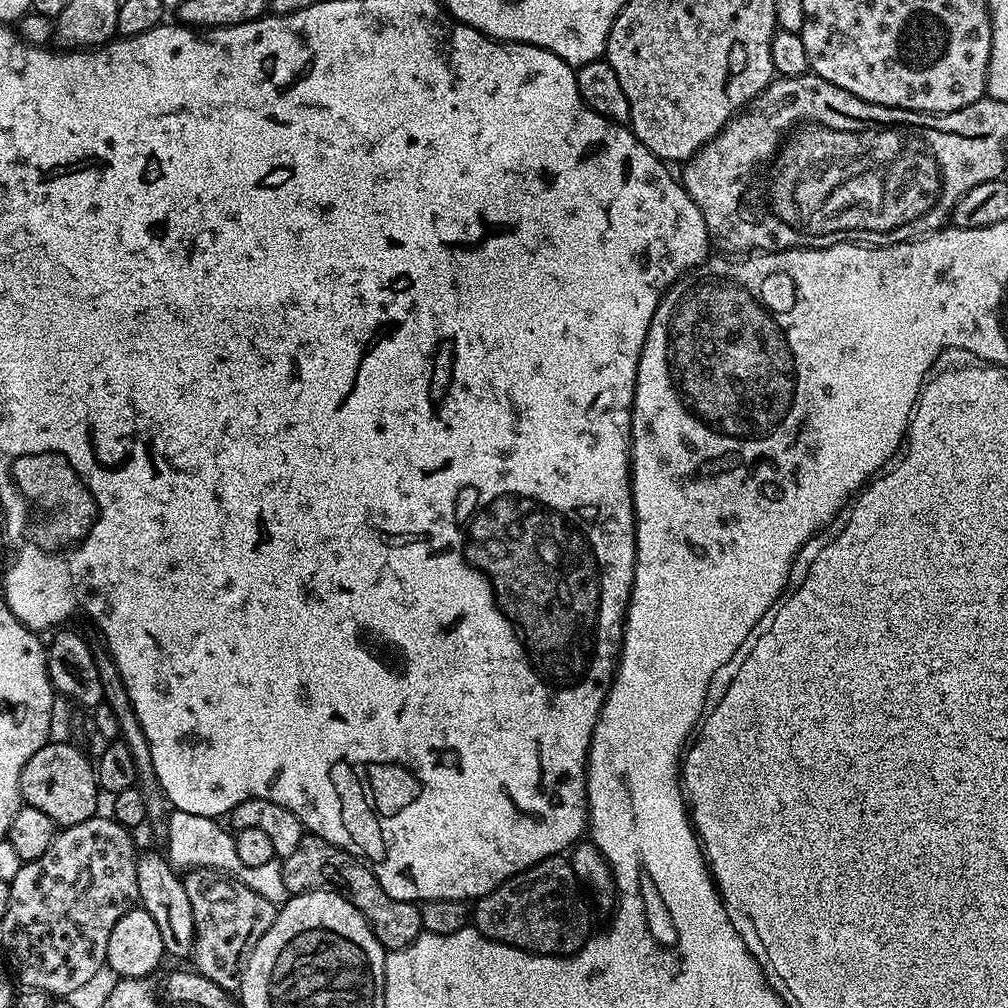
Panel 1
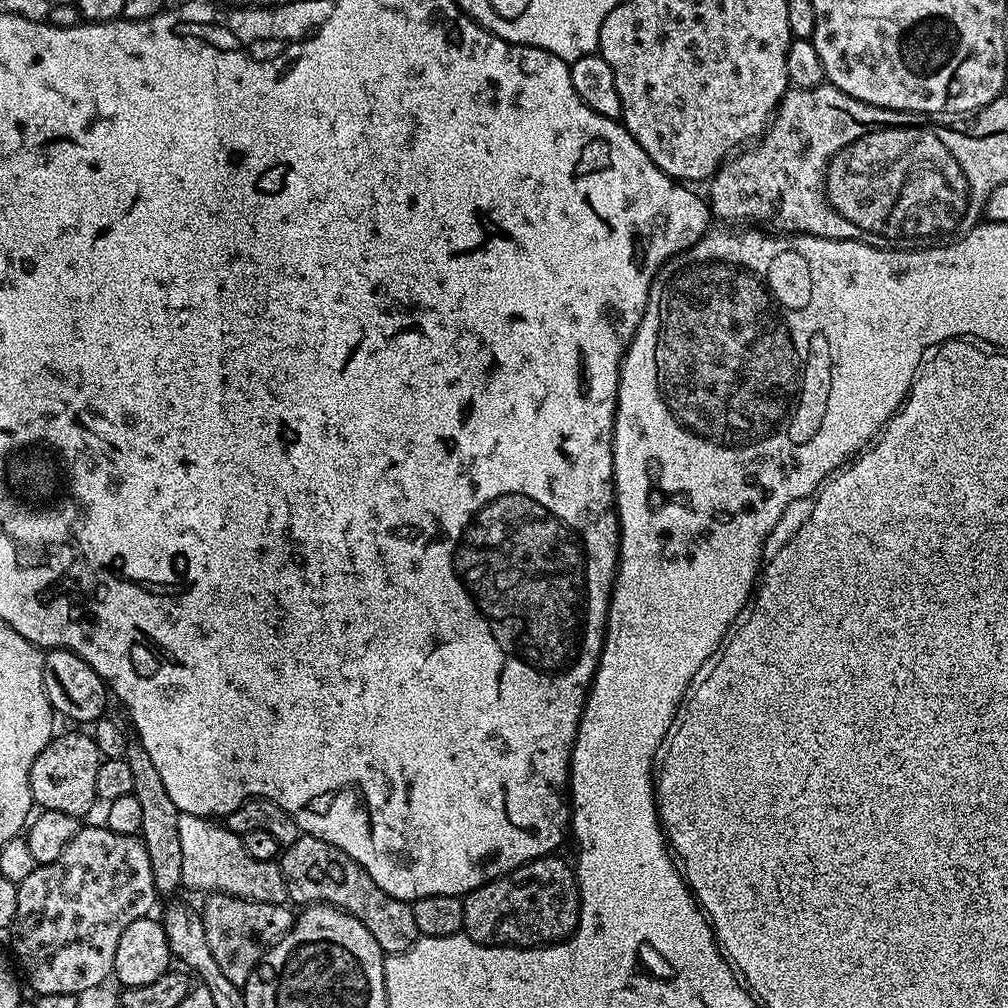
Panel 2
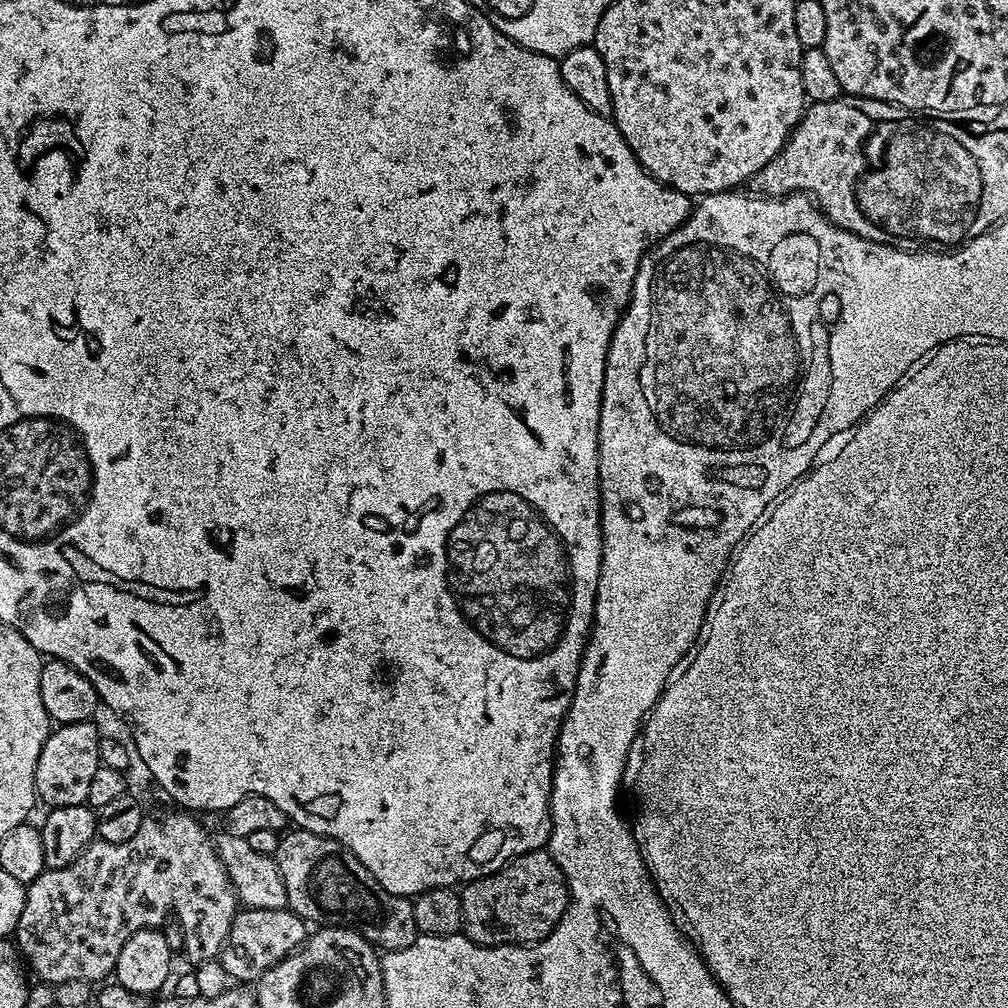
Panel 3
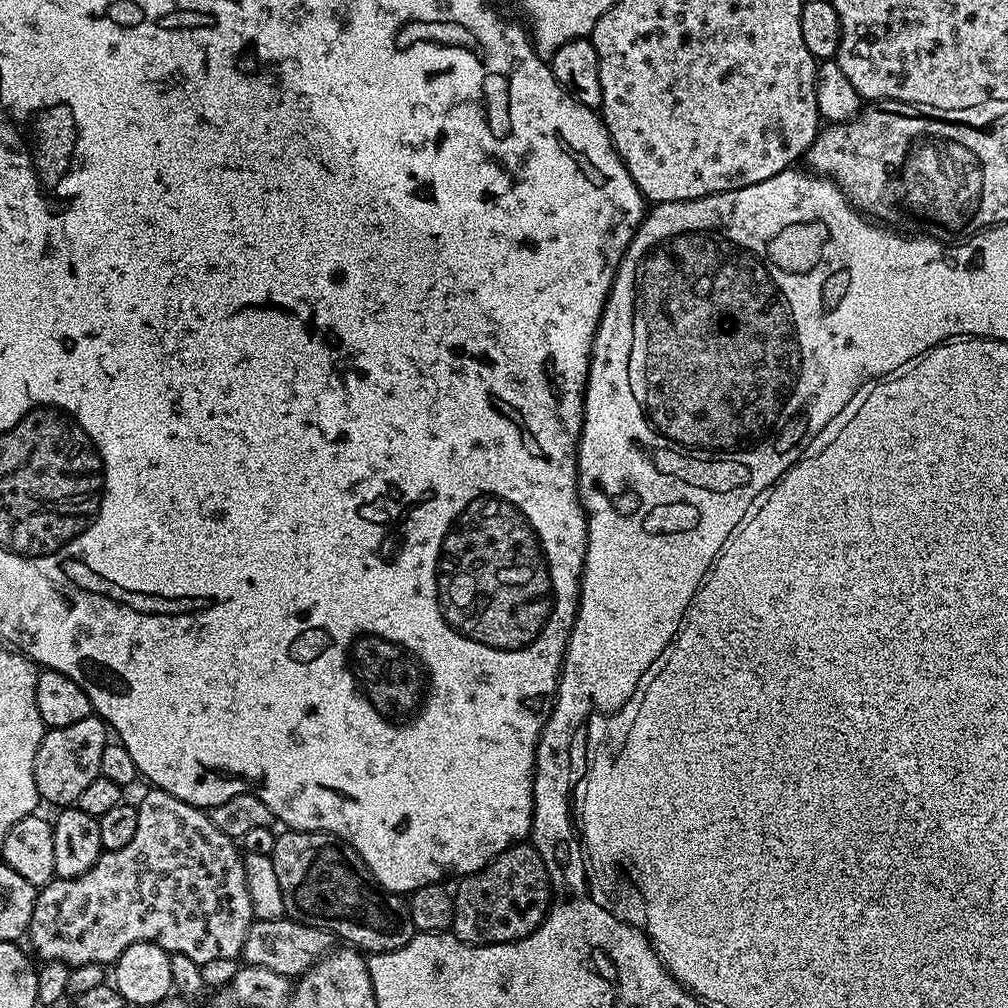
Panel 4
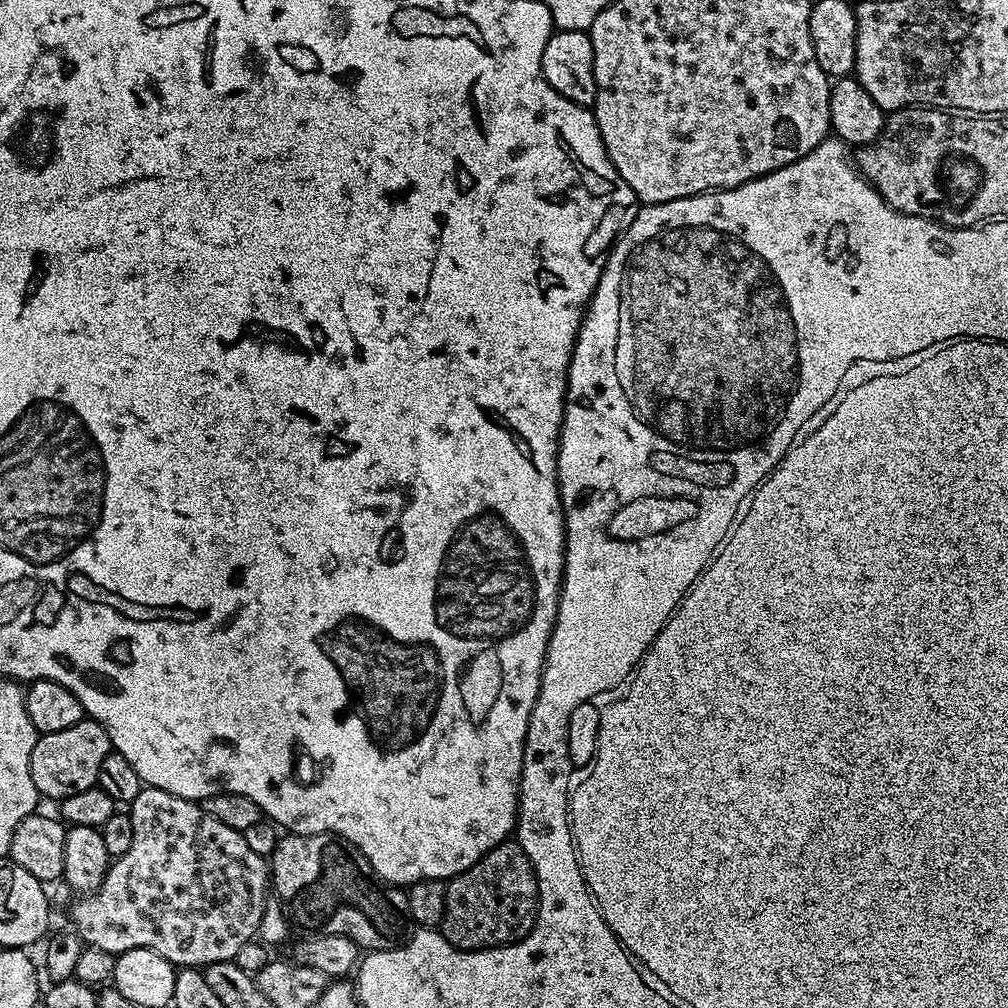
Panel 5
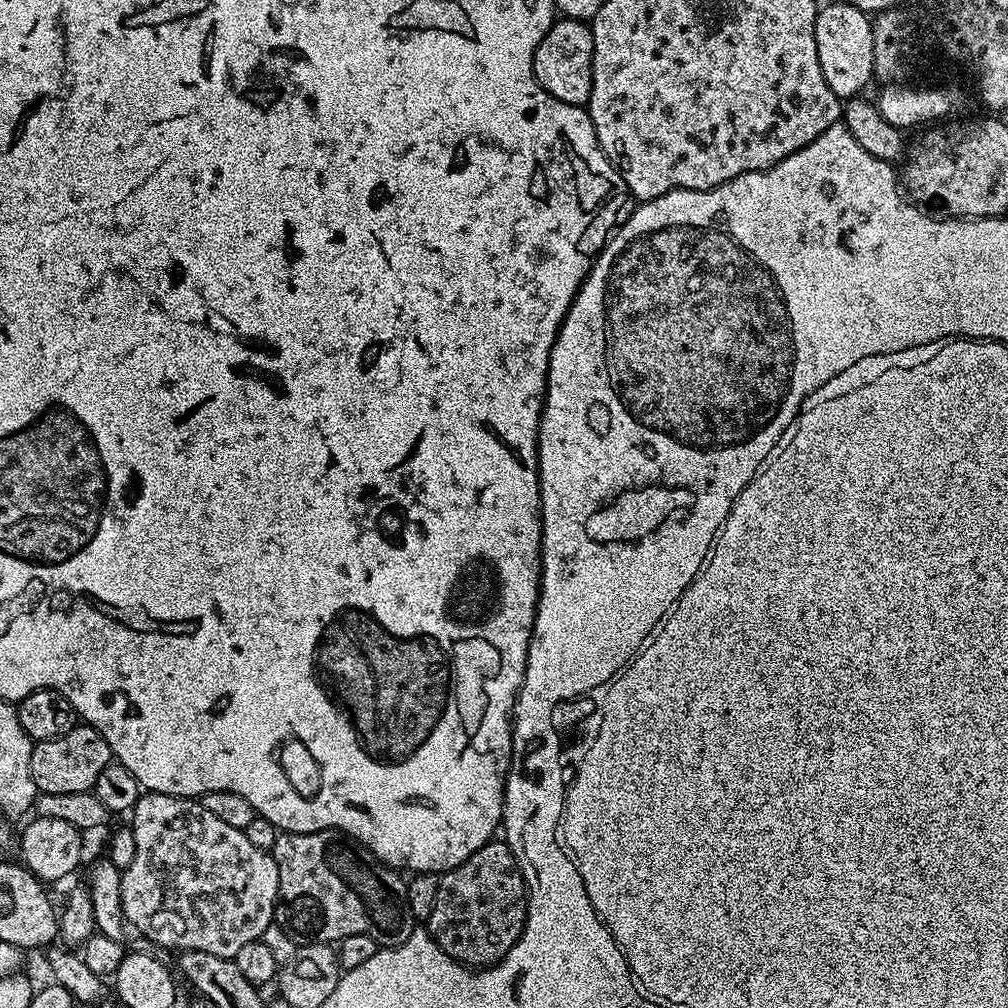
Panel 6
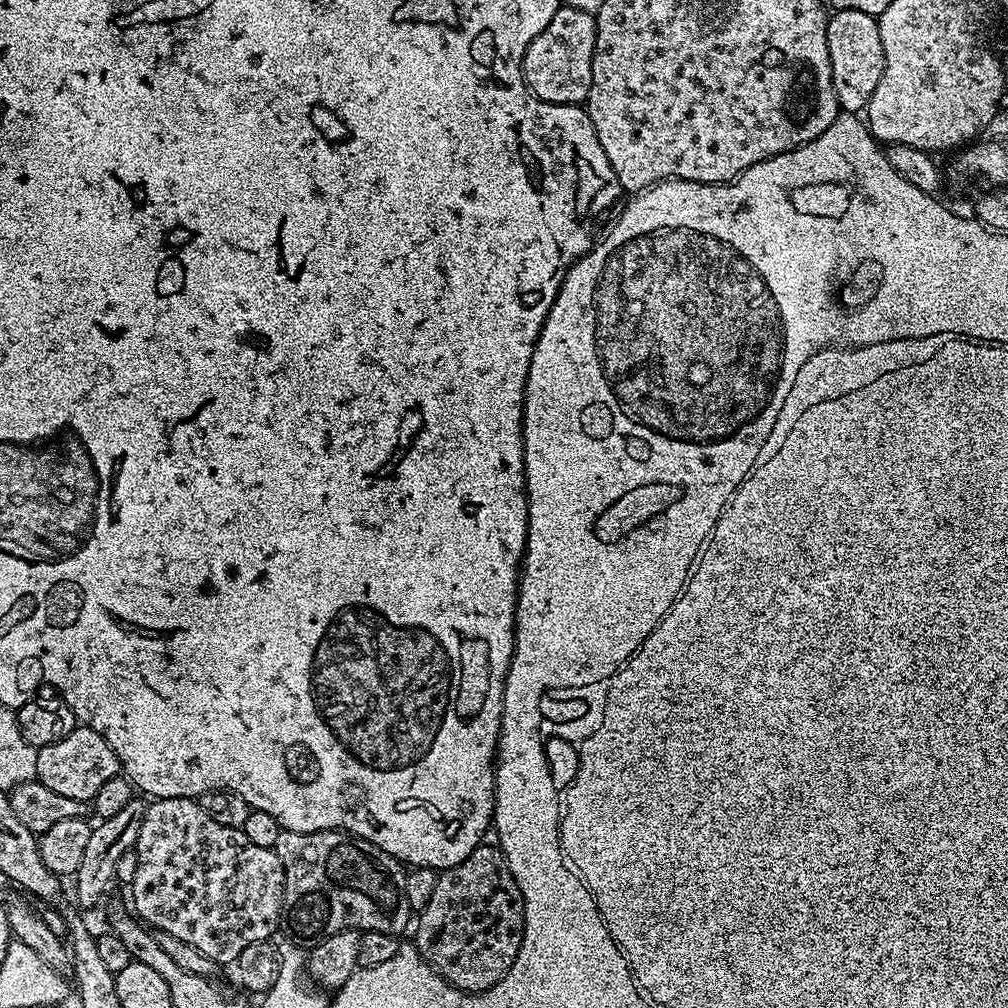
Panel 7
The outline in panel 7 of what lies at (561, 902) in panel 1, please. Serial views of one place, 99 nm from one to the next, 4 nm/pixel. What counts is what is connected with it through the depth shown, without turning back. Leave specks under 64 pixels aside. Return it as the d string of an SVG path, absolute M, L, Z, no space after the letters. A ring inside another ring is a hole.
M482 842L458 866L443 869L437 875L430 902L414 920L415 951L444 981L469 994L490 990L490 986L504 977L524 937L524 899L518 890L518 882L514 882L510 874L504 853L495 843L488 843Z

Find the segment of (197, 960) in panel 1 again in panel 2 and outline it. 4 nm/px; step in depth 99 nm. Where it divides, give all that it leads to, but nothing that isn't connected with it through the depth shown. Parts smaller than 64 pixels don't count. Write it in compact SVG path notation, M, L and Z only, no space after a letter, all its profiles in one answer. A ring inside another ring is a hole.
M212 894L204 904L206 946L218 962L218 967L226 974L226 979L243 989L244 983L258 966L258 962L292 928L294 912L287 903L244 900L242 897Z

